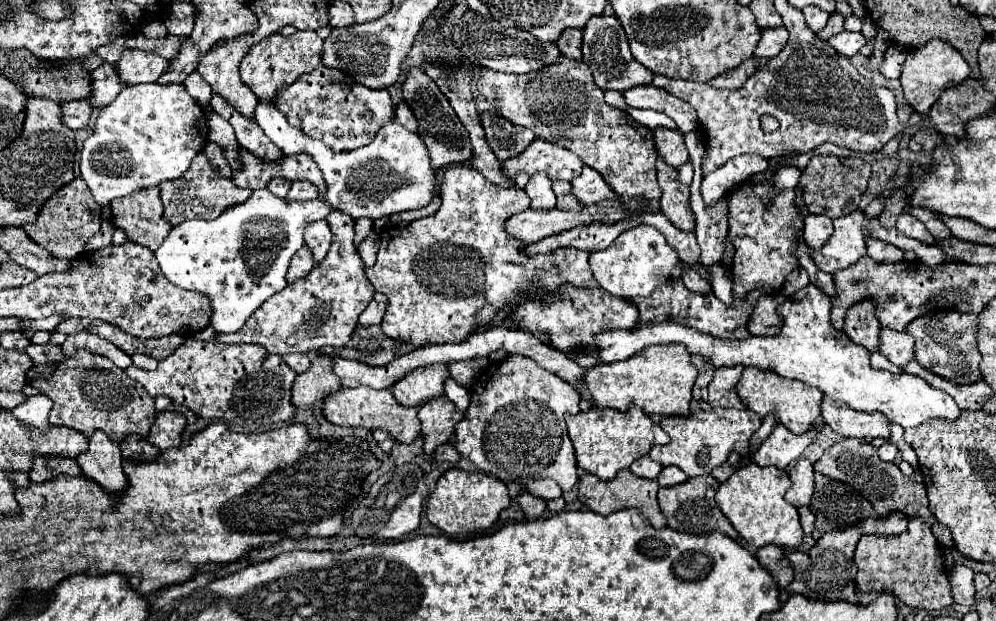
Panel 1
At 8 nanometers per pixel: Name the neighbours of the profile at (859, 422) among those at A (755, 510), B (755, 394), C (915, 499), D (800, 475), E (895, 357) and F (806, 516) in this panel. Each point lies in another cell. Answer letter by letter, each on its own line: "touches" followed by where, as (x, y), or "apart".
A: apart
B: touches (820, 407)
C: touches (853, 437)
D: apart
E: apart
F: apart

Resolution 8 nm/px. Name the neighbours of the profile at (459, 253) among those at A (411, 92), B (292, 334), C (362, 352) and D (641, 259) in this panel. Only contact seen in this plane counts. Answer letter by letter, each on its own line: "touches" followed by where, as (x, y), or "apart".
A: touches (459, 163)
B: touches (368, 280)
C: touches (395, 339)
D: touches (592, 271)

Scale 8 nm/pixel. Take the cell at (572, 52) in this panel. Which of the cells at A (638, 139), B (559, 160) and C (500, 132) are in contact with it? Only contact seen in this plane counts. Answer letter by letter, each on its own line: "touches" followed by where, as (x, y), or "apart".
A: touches (571, 59)
B: apart
C: apart

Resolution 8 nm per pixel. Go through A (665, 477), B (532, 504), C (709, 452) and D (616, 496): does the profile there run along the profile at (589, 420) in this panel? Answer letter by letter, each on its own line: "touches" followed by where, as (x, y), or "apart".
A: apart
B: apart
C: touches (661, 444)
D: touches (603, 479)

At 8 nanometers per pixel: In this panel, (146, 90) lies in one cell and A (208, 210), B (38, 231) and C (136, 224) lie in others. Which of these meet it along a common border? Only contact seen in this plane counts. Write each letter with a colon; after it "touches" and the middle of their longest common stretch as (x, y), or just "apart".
A: touches (184, 173)
B: touches (90, 192)
C: touches (131, 192)

